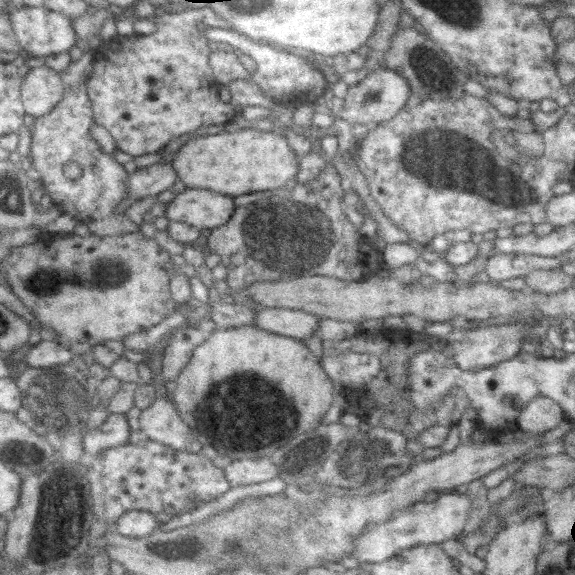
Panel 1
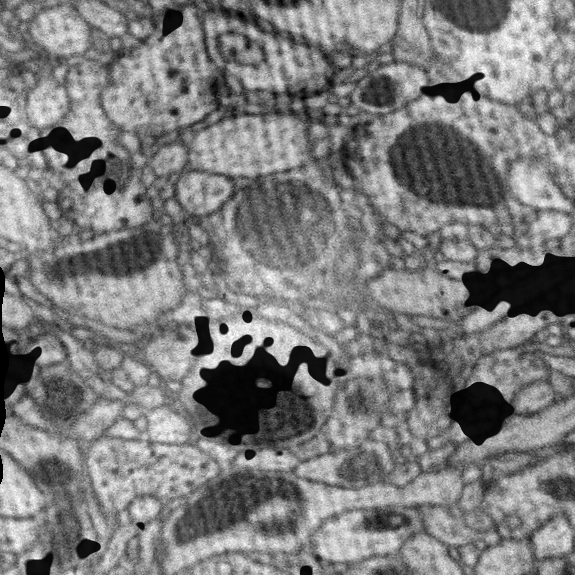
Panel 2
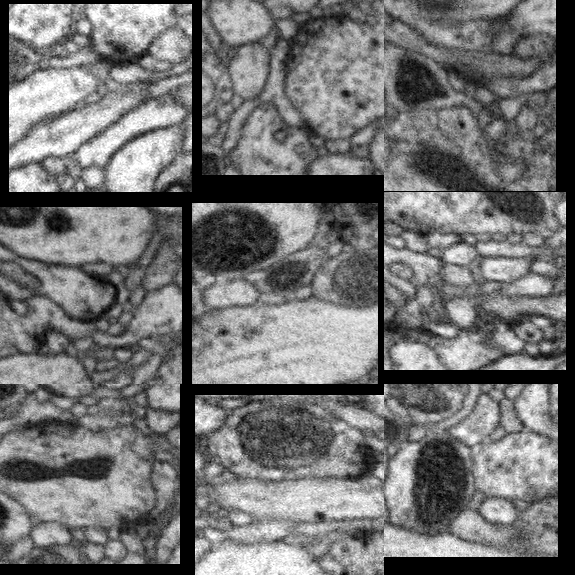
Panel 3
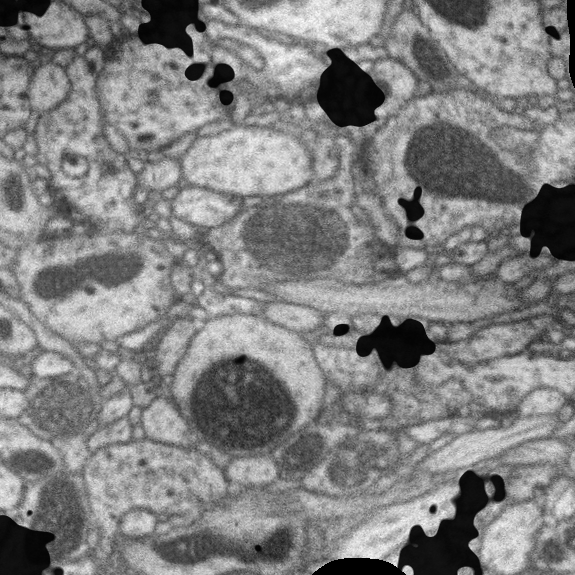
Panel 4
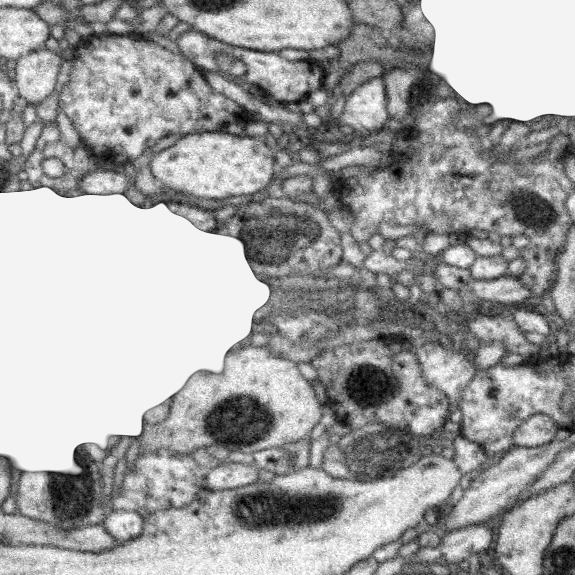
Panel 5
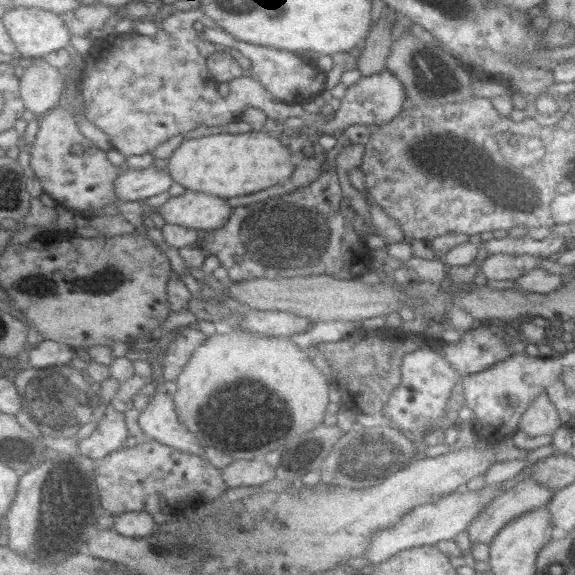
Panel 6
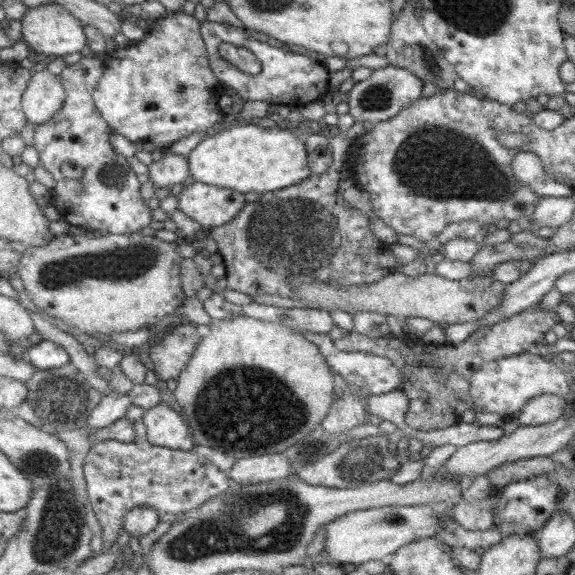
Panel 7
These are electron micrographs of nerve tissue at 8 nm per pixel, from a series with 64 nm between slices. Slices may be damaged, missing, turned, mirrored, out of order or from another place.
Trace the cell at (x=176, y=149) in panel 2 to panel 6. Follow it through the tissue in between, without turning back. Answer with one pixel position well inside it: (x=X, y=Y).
(x=133, y=185)

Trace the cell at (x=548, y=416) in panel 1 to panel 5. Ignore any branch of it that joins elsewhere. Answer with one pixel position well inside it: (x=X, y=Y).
(x=537, y=430)

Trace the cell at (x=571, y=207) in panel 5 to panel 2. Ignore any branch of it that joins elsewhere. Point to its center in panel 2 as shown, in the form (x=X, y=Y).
(x=550, y=225)

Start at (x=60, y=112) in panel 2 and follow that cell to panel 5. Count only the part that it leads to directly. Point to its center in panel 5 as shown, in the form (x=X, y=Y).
(x=37, y=75)

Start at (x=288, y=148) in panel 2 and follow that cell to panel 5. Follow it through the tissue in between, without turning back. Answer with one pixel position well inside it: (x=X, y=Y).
(x=211, y=166)

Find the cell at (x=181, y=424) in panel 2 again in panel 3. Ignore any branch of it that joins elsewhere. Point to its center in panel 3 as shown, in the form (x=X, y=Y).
(x=533, y=406)

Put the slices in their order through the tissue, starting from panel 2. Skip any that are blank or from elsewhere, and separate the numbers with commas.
2, 7, 4, 1, 6, 3, 5

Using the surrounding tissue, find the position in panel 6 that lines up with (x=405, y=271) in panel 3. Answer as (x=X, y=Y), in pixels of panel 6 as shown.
(x=410, y=278)

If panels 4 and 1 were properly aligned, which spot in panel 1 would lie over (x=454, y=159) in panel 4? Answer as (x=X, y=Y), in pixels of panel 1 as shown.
(x=448, y=160)

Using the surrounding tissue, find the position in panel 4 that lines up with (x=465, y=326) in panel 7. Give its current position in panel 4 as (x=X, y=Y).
(x=467, y=325)

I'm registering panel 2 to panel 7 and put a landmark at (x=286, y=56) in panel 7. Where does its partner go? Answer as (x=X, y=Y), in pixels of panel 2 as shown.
(x=289, y=49)

